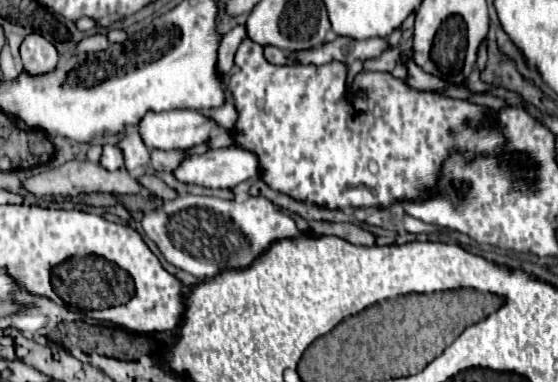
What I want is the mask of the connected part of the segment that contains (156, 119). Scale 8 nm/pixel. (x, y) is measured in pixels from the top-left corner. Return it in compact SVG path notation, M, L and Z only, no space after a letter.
M187 108L169 112L147 112L137 124L139 136L147 148L159 150L185 150L195 144L207 142L215 122L207 120Z

